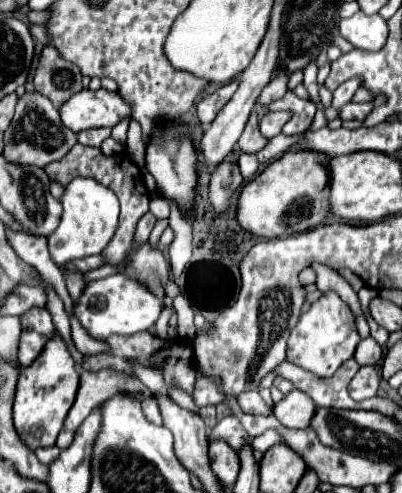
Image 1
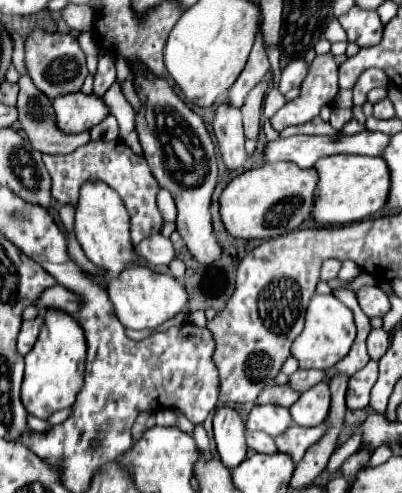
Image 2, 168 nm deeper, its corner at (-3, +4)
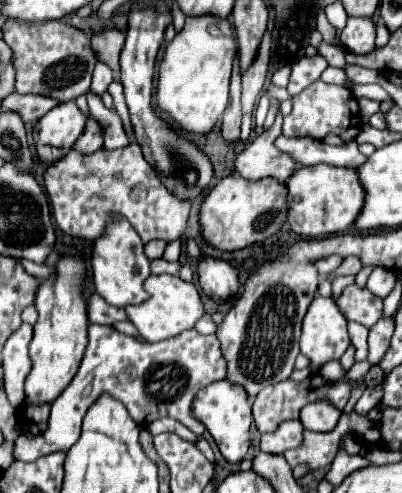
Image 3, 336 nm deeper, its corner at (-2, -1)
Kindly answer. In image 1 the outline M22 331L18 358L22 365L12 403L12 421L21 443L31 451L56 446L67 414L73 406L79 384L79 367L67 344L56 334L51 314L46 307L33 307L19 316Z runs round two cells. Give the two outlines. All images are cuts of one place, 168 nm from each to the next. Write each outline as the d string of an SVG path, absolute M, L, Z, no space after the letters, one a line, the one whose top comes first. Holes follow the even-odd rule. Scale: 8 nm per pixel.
M33 307L19 316L22 331L18 358L22 368L29 367L43 352L45 344L56 335L55 325L46 307Z
M56 334L45 344L33 364L22 368L21 374L18 374L12 421L21 443L33 452L56 446L57 436L73 406L79 384L79 367L73 359L67 344Z

